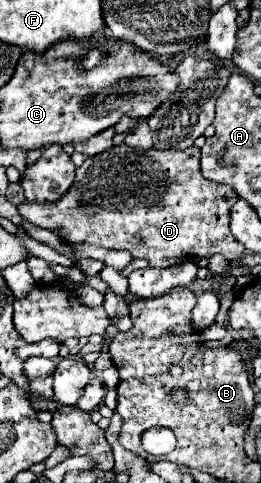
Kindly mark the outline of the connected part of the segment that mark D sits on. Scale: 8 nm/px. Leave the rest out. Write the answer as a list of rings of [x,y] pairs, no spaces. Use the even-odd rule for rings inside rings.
[[[120,144],[86,158],[86,162],[76,168],[74,188],[70,188],[58,204],[24,202],[18,206],[18,212],[32,224],[66,236],[74,246],[92,244],[106,250],[128,250],[134,258],[148,260],[152,268],[168,268],[180,264],[182,260],[210,258],[214,254],[222,254],[228,260],[240,260],[244,248],[230,232],[230,208],[236,200],[238,196],[230,190],[230,186],[214,184],[202,176],[196,146],[190,146],[184,152],[160,152],[156,148],[136,150]]]

